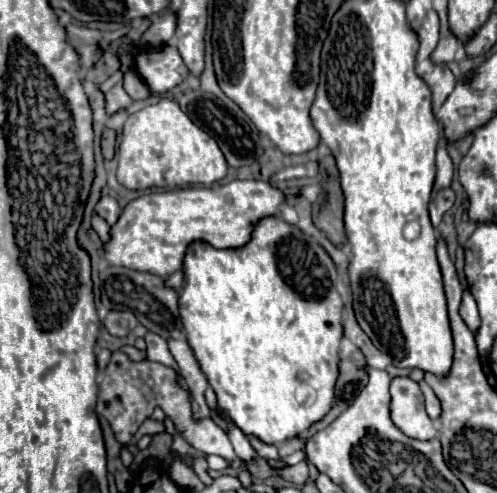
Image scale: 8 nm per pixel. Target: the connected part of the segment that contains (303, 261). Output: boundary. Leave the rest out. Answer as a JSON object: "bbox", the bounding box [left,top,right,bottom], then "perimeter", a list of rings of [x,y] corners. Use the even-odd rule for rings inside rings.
{"bbox":[178,217,344,445],"perimeter":[[[264,217],[256,223],[254,233],[252,233],[252,241],[240,249],[214,249],[208,243],[192,243],[186,251],[186,257],[184,257],[184,273],[186,273],[186,287],[182,289],[180,301],[178,301],[182,323],[186,329],[188,343],[200,363],[200,369],[208,377],[210,387],[214,389],[222,411],[226,411],[226,415],[246,435],[254,435],[262,443],[270,443],[270,445],[278,445],[278,443],[284,443],[292,437],[298,437],[300,433],[308,431],[310,425],[320,421],[334,405],[334,385],[338,379],[338,363],[340,363],[338,351],[340,351],[340,341],[342,341],[342,309],[344,309],[342,297],[336,289],[338,273],[336,273],[336,267],[334,267],[330,255],[324,251],[324,247],[318,245],[304,231],[288,225],[284,219]]]}

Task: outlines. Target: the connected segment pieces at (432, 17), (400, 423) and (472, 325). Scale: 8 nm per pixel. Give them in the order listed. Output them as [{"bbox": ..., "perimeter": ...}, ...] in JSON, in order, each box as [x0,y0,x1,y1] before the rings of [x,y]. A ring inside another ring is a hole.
[{"bbox":[412,11,438,61],"perimeter":[[[432,11],[428,13],[428,17],[424,17],[424,21],[412,25],[416,27],[414,31],[420,37],[420,49],[418,49],[418,61],[428,59],[434,51],[434,47],[438,45],[438,15]]]},{"bbox":[390,377,436,439],"perimeter":[[[396,377],[390,385],[392,393],[392,421],[394,425],[412,439],[434,439],[436,429],[432,419],[424,411],[424,395],[408,377]]]},{"bbox":[460,289,480,333],"perimeter":[[[468,289],[462,295],[462,305],[460,305],[460,317],[464,319],[464,323],[468,325],[468,329],[472,333],[476,333],[480,329],[480,317],[478,317],[478,307],[474,297],[468,293]]]}]

